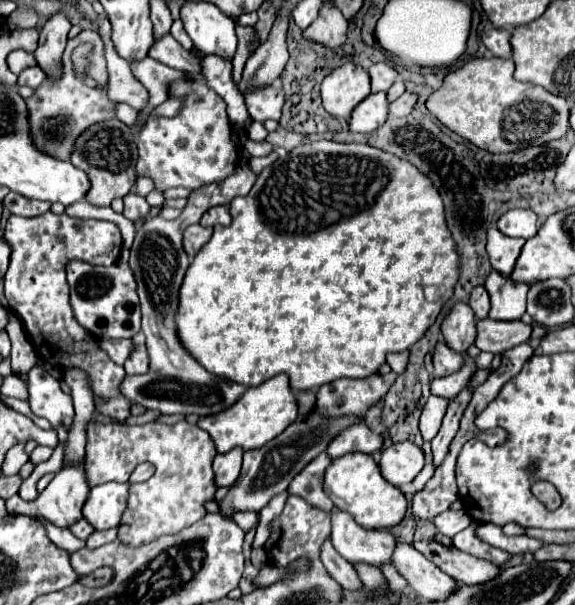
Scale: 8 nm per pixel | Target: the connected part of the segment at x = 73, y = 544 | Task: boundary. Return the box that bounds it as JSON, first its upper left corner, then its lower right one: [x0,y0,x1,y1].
[45,522,85,552]

